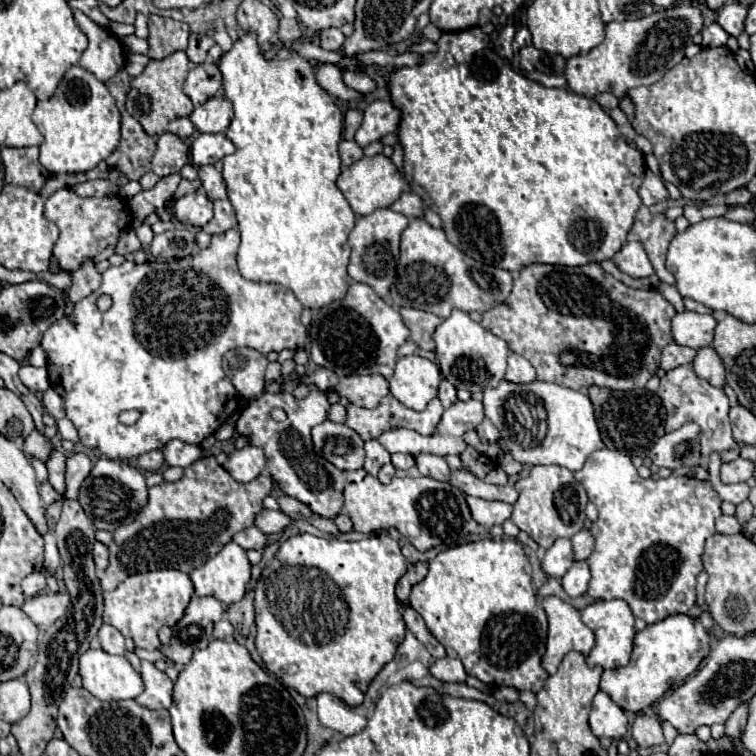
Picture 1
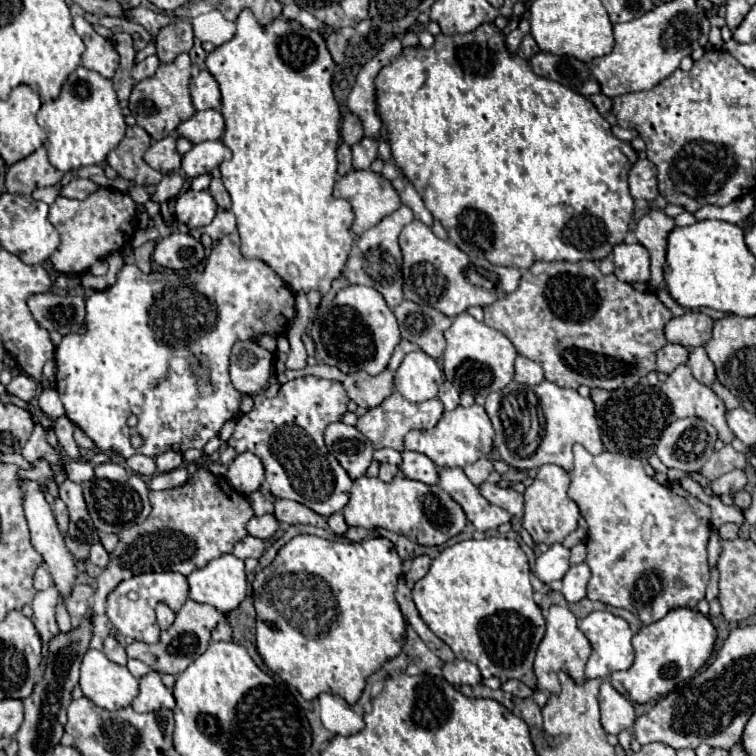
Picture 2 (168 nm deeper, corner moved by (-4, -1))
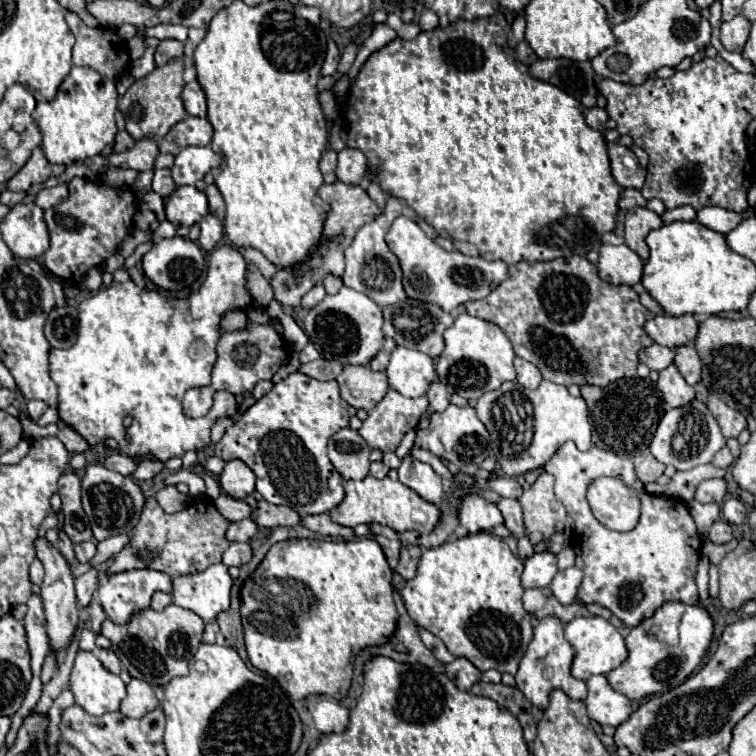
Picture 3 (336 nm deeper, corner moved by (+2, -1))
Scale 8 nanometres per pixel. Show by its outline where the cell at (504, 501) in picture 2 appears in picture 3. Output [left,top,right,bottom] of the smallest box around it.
[496,498,524,538]

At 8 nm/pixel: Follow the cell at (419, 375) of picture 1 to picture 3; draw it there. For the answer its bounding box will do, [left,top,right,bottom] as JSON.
[386,346,436,398]

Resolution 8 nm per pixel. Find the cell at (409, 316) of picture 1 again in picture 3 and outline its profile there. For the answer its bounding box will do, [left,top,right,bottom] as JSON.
[382,298,454,358]

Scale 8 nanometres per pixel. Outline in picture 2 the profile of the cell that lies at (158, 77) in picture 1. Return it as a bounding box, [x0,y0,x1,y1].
[130,54,196,140]

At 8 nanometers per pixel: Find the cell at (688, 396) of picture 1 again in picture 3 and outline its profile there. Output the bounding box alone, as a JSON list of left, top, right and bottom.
[656,364,694,408]

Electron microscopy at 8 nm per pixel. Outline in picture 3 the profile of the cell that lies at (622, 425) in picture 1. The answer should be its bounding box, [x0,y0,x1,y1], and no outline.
[580,378,660,454]

